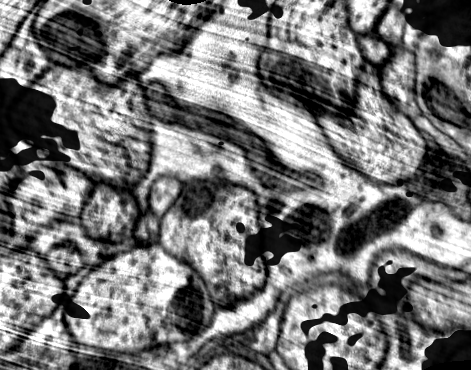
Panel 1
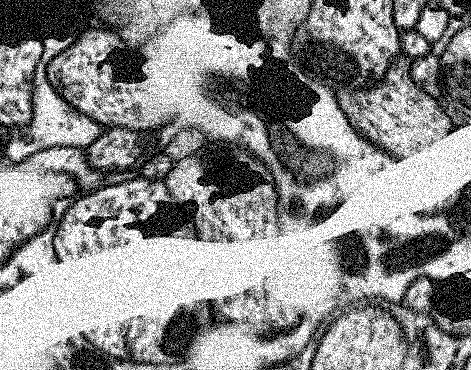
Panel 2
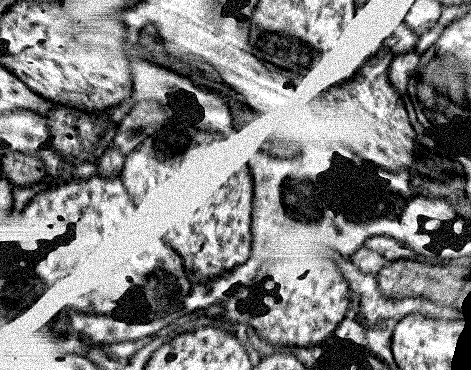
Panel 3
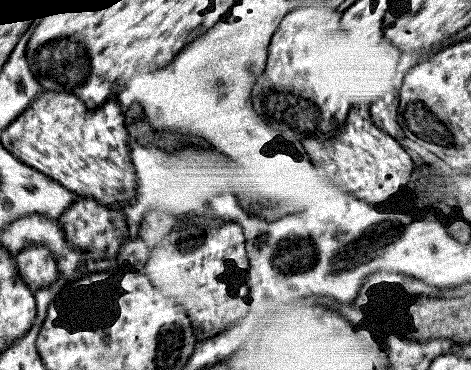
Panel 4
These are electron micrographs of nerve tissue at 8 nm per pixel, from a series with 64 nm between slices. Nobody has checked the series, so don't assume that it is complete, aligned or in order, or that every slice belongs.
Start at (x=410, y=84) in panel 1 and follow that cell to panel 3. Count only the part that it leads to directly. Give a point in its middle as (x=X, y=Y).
(x=404, y=66)

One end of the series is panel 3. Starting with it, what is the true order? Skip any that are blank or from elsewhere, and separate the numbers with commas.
3, 2, 4, 1

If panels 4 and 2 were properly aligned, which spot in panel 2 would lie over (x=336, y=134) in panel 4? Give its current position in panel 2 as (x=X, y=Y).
(x=372, y=90)

